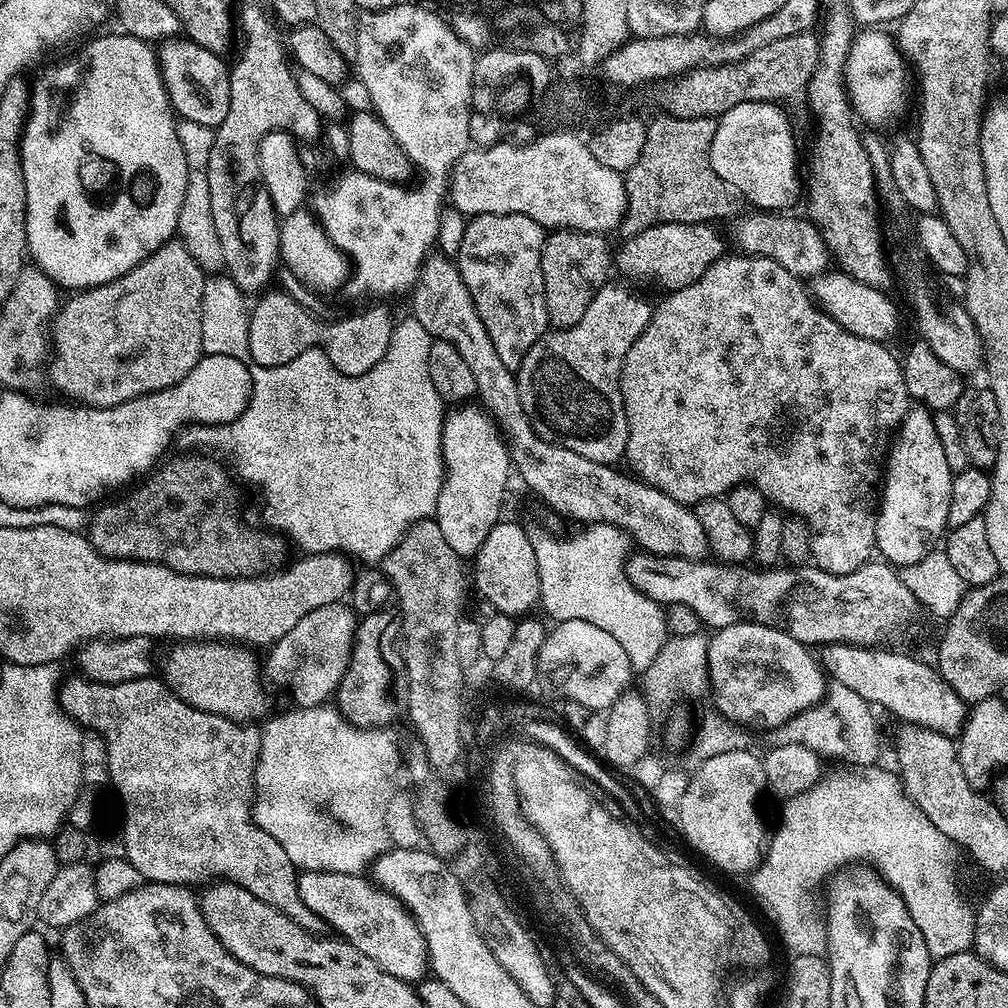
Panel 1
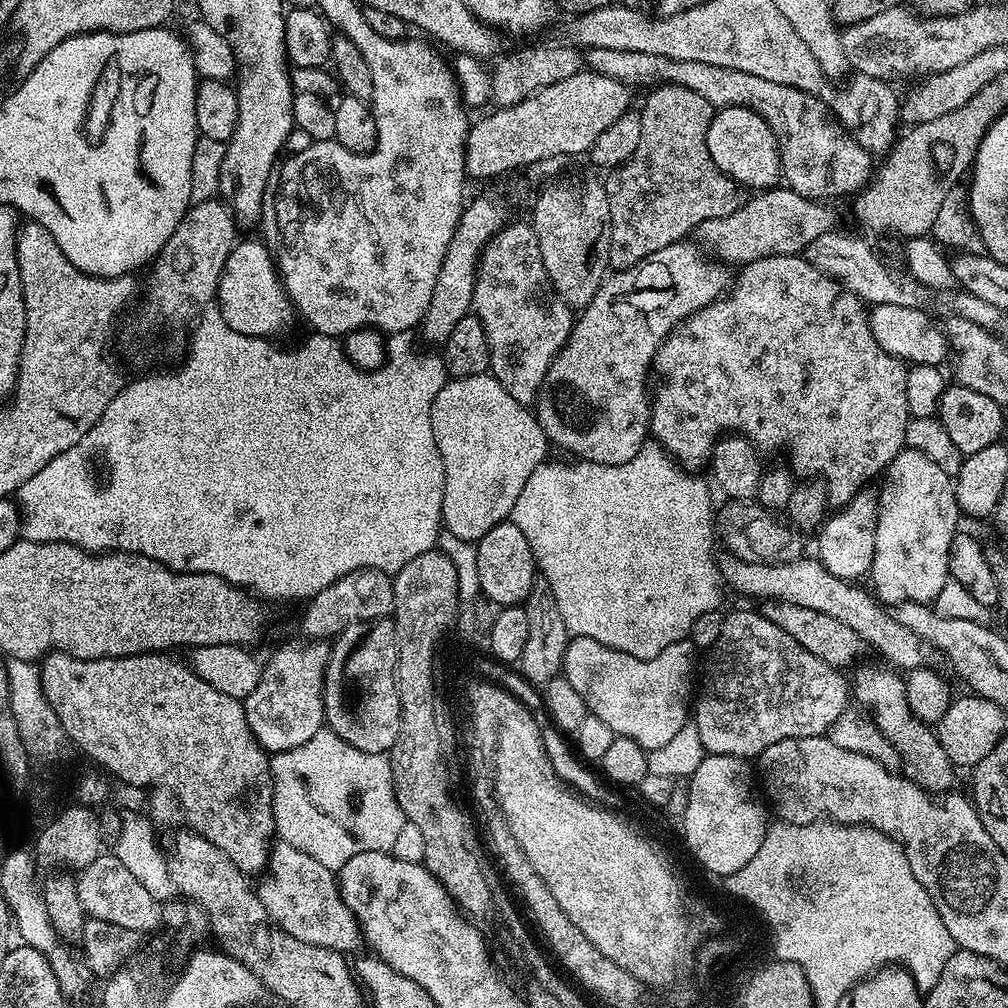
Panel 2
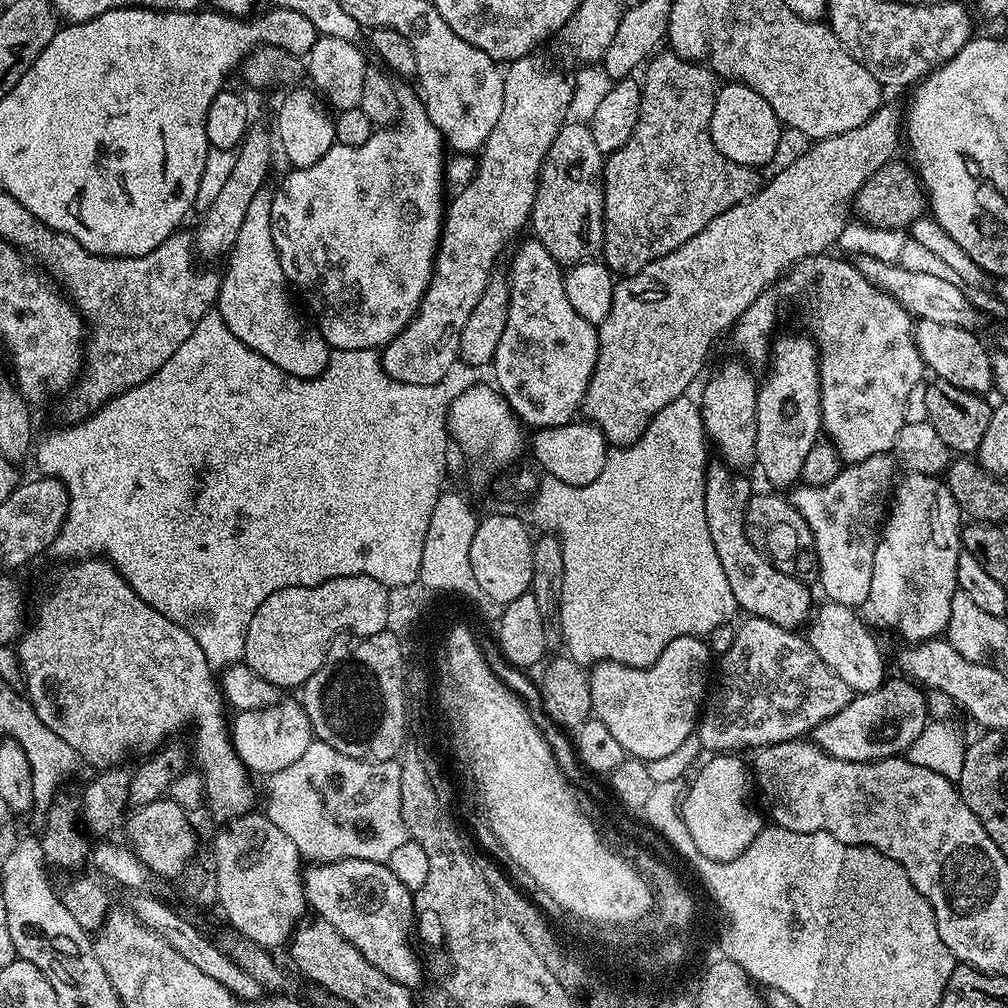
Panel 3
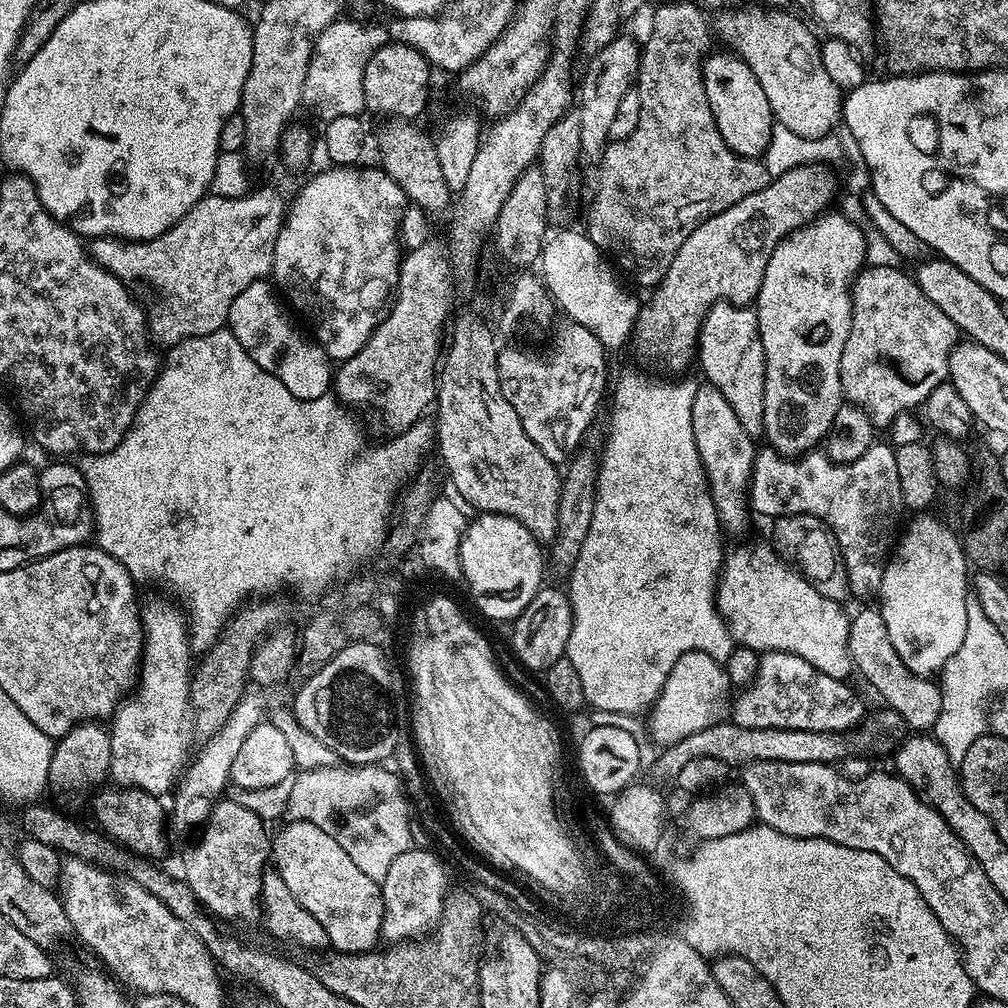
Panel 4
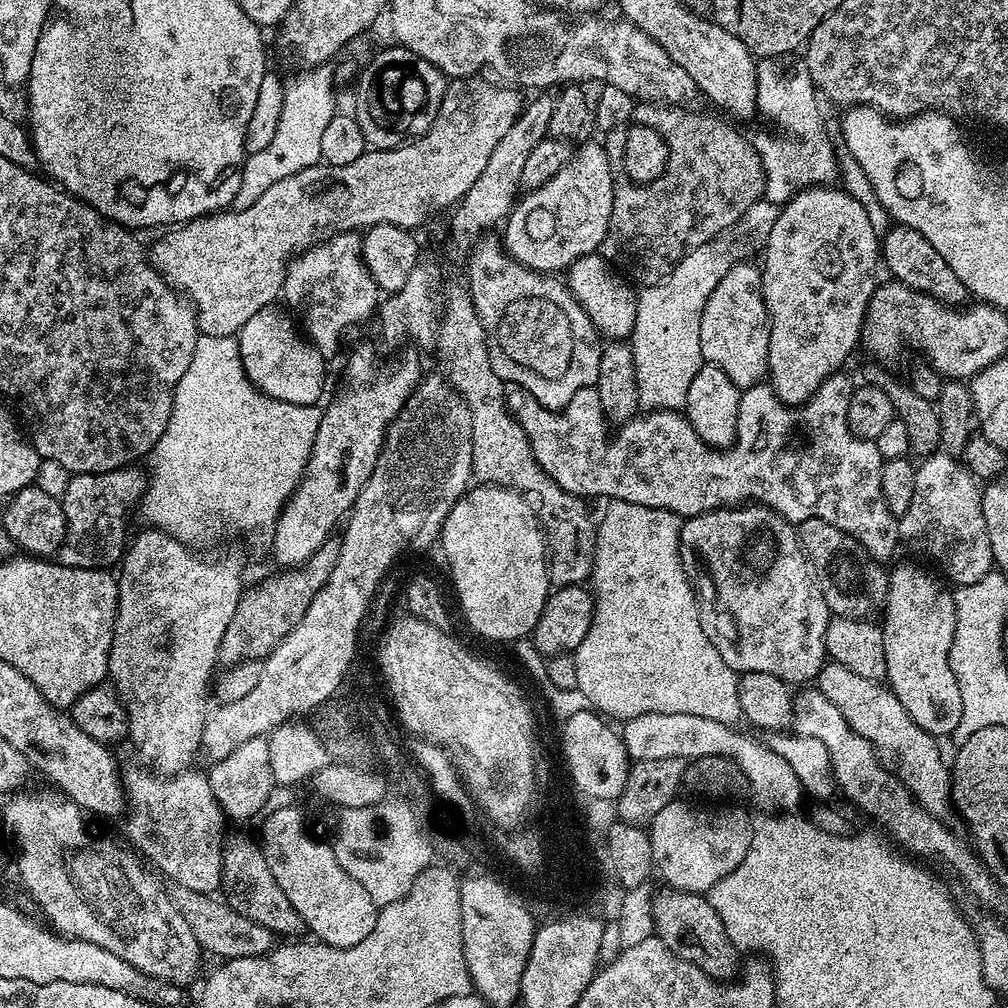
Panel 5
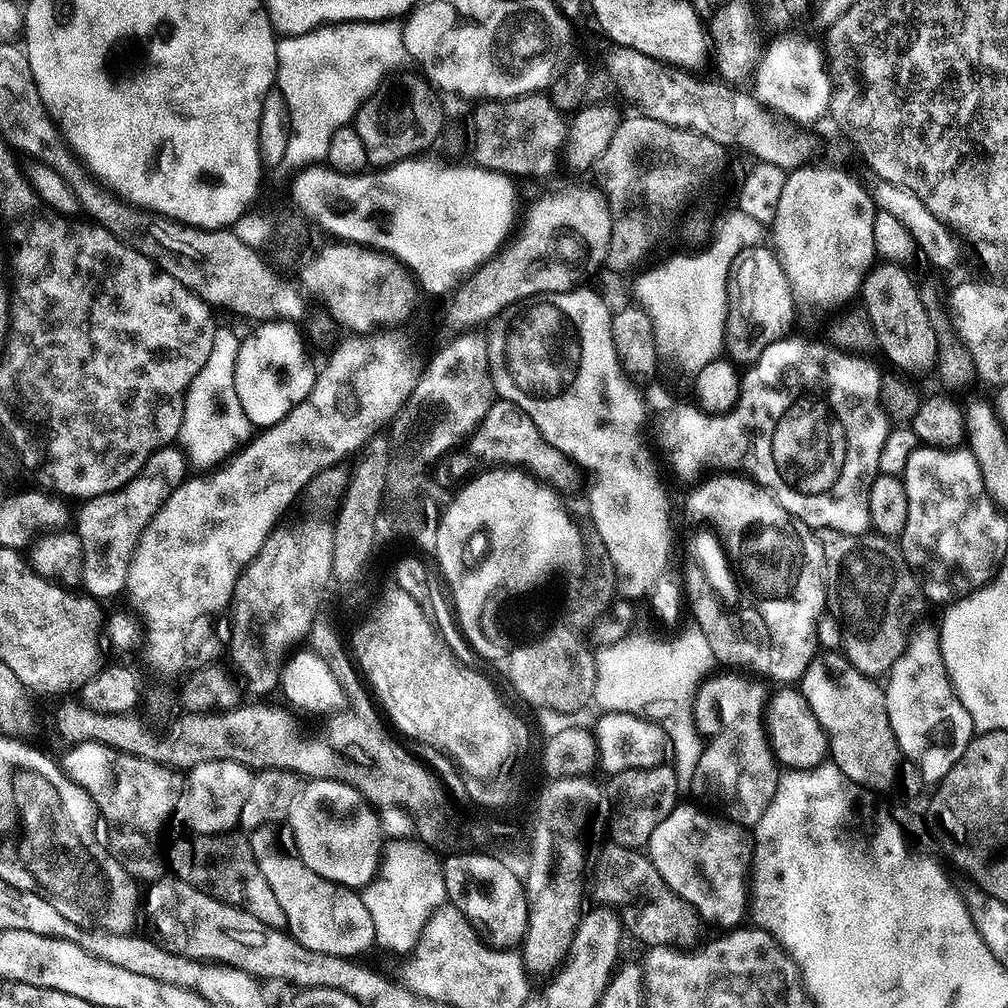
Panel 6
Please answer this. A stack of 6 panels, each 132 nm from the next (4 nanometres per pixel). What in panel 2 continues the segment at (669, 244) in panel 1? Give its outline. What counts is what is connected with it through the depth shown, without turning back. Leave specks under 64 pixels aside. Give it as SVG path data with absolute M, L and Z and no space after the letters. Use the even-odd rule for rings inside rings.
M773 186L749 195L734 214L702 222L698 229L699 243L715 259L729 266L743 266L771 256L795 256L803 253L814 238L837 227L836 212L828 204L831 203L806 198L787 186Z

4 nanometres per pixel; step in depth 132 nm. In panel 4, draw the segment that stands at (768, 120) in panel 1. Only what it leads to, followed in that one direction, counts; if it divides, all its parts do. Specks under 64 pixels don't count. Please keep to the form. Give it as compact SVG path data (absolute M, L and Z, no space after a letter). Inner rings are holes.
M728 50L714 52L704 58L704 85L718 134L722 134L726 146L730 146L730 150L734 150L739 156L763 157L774 125L766 93L742 56Z

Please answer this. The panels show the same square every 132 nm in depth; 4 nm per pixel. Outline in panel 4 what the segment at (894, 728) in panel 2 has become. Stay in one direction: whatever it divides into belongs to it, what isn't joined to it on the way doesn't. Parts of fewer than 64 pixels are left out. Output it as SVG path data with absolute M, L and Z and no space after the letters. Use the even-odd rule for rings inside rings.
M771 543L756 544L753 548L748 544L740 544L737 548L728 548L724 553L716 581L716 609L728 625L728 633L737 645L752 648L757 654L765 650L798 654L798 658L806 658L806 662L822 670L822 674L830 674L830 678L847 681L848 675L853 675L854 665L848 649L850 616L847 611L844 613L844 607L841 601L818 594L812 582L789 564Z

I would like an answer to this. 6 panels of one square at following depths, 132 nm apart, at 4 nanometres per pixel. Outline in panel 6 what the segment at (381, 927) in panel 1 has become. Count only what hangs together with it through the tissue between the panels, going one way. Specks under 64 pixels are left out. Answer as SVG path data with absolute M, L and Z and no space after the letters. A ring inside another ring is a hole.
M89 740L73 745L68 751L70 752L64 760L62 759L62 766L68 777L78 786L82 786L86 790L86 794L90 794L90 798L94 798L94 802L102 813L103 823L105 825L112 824L112 829L106 832L106 839L113 854L122 861L126 871L137 881L155 882L161 879L162 872L160 872L159 866L152 861L151 846L136 844L136 832L140 836L156 836L167 826L168 819L175 812L177 815L186 791L185 777L177 769L170 768L165 764L155 763L150 759L143 759Z

